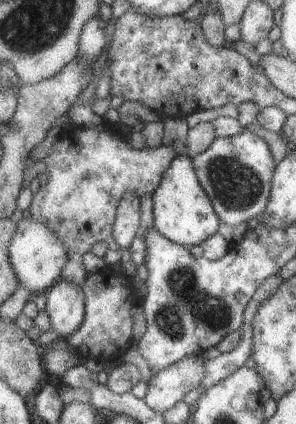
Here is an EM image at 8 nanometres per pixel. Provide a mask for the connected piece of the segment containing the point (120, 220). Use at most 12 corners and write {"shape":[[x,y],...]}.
{"shape":[[129,191],[118,202],[111,239],[127,248],[139,234],[139,199]]}

